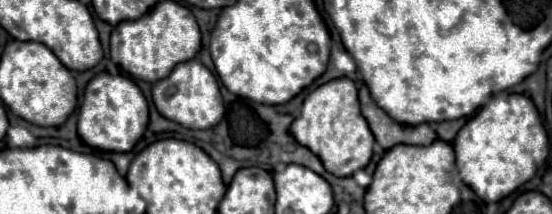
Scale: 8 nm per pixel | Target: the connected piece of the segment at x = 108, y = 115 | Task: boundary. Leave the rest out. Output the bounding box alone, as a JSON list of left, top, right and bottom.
[78,75,148,153]

